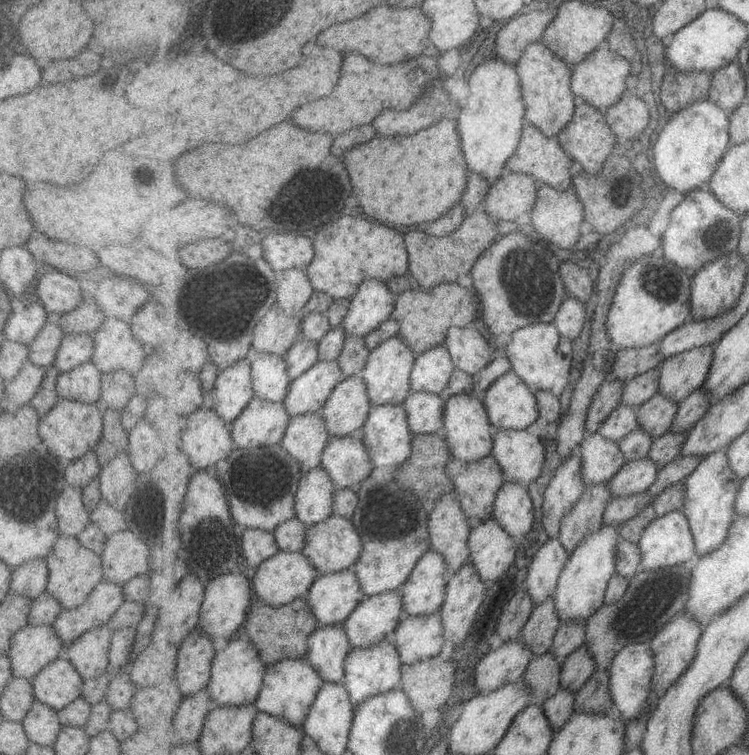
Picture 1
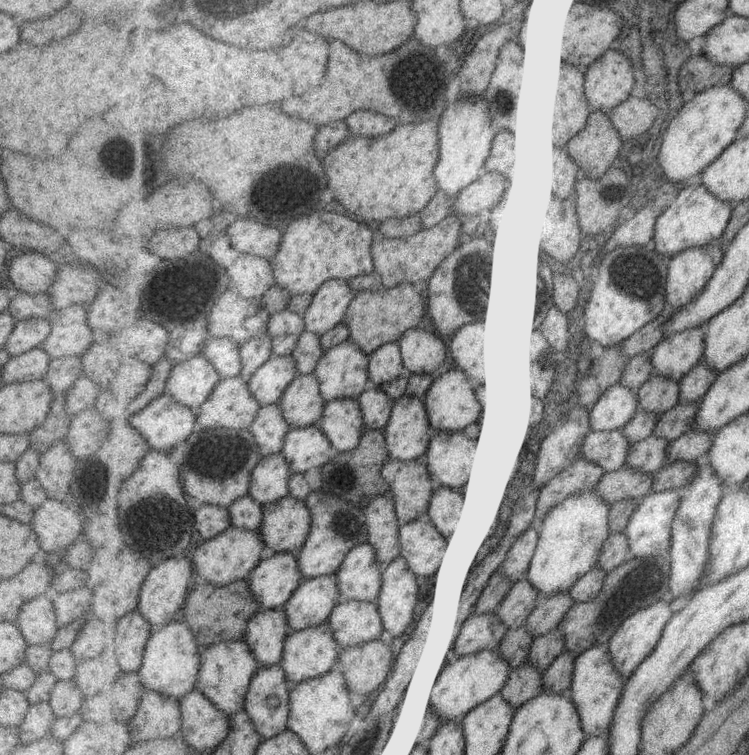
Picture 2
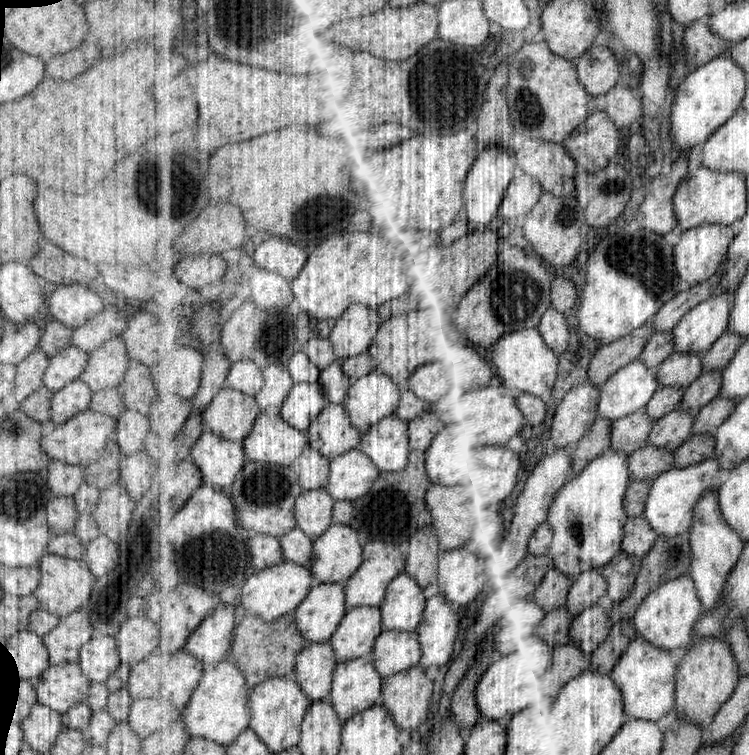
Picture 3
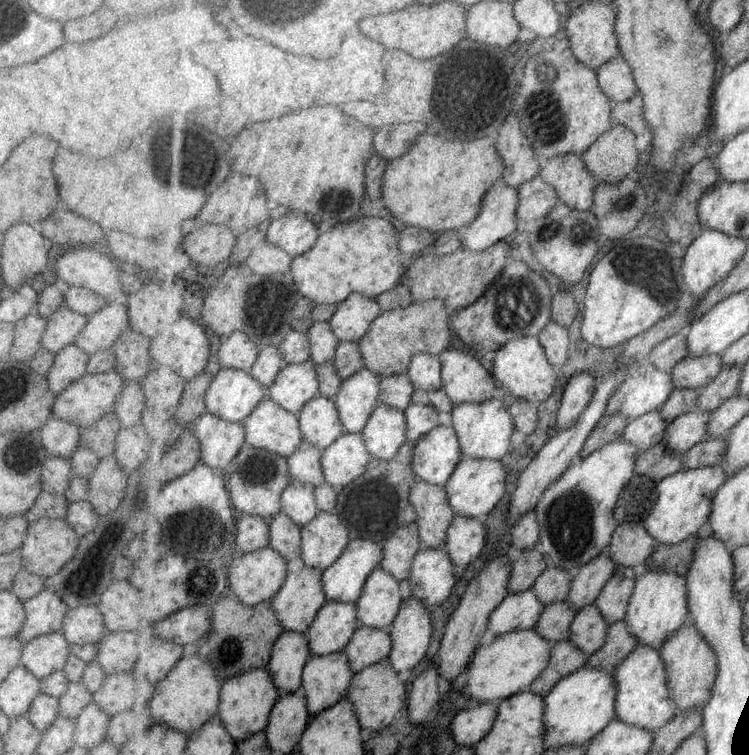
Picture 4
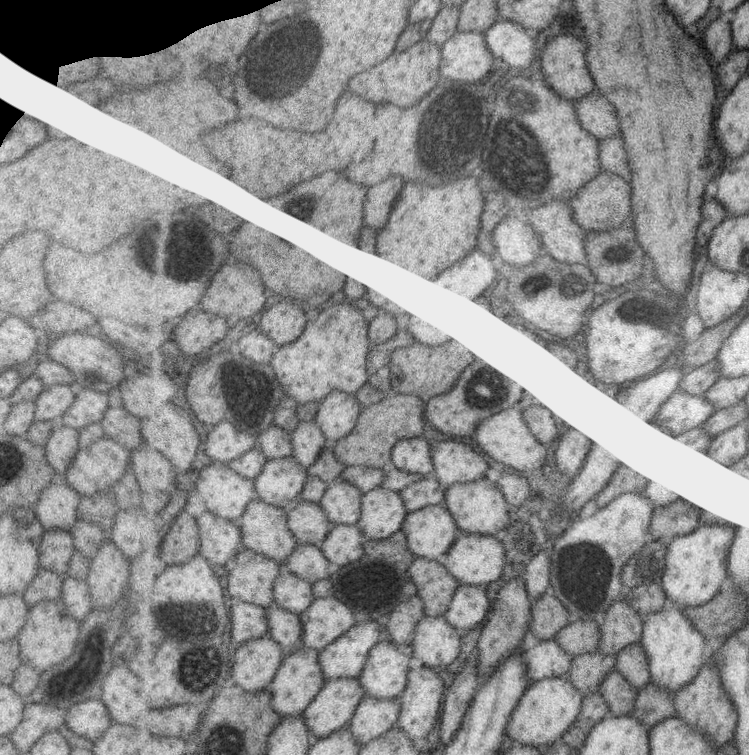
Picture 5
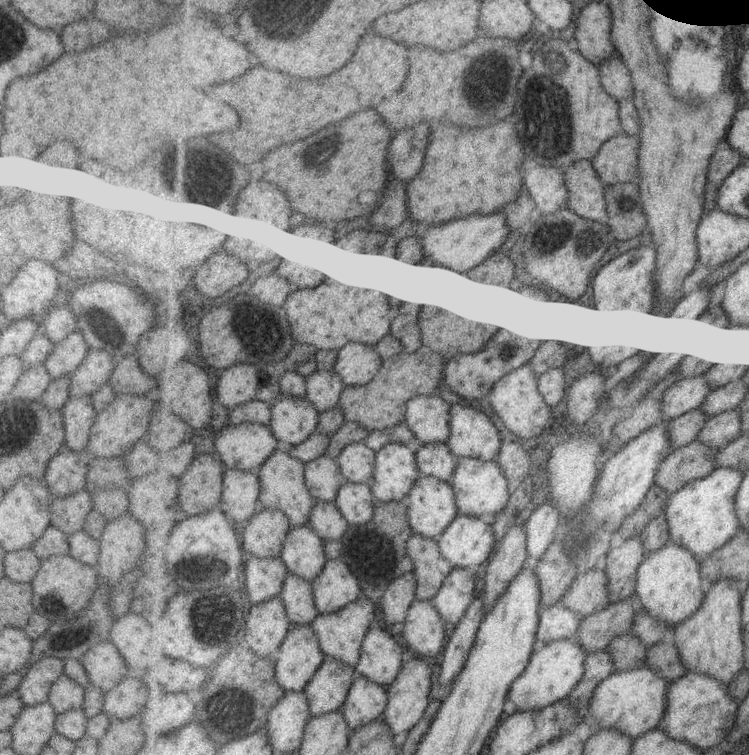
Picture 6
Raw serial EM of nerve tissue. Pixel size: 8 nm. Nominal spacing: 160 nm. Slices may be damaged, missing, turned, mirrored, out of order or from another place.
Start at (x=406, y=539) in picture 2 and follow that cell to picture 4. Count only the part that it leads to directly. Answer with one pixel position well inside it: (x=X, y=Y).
(x=433, y=573)

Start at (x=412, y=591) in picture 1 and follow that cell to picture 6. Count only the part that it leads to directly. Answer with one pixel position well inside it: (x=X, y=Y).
(x=382, y=659)

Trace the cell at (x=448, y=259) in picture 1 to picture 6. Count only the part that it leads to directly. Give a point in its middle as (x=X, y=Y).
(x=463, y=330)

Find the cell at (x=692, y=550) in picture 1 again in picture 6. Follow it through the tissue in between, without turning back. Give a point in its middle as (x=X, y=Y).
(x=703, y=515)

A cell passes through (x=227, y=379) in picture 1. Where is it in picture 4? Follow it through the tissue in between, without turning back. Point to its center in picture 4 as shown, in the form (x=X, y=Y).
(x=234, y=395)

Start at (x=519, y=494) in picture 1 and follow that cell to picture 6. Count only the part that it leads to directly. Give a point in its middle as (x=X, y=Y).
(x=458, y=593)

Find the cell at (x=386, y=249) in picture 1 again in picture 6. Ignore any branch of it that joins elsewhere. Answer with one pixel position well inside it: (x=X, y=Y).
(x=353, y=304)

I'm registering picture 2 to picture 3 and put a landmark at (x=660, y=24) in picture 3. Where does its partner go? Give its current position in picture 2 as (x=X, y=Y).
(x=675, y=35)

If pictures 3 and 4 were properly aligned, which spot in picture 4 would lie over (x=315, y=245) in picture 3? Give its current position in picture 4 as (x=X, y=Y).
(x=322, y=226)

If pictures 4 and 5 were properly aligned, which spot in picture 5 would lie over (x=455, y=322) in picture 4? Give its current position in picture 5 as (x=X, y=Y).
(x=432, y=405)

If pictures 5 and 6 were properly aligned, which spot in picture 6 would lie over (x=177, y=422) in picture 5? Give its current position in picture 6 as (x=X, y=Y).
(x=191, y=372)

